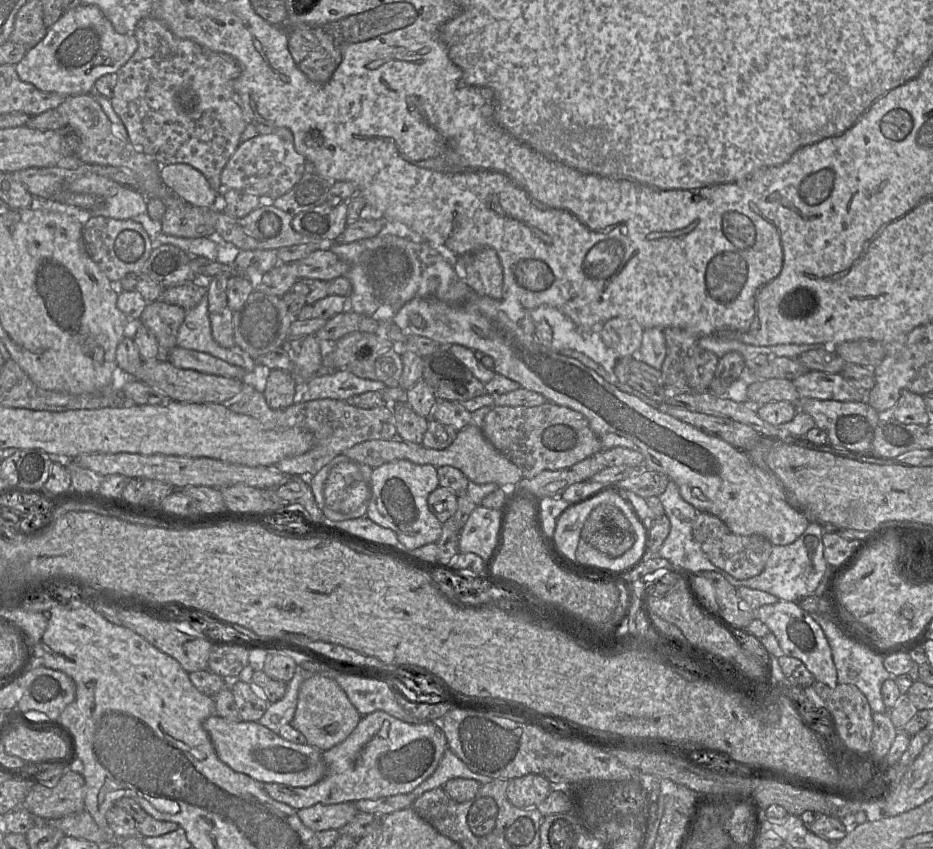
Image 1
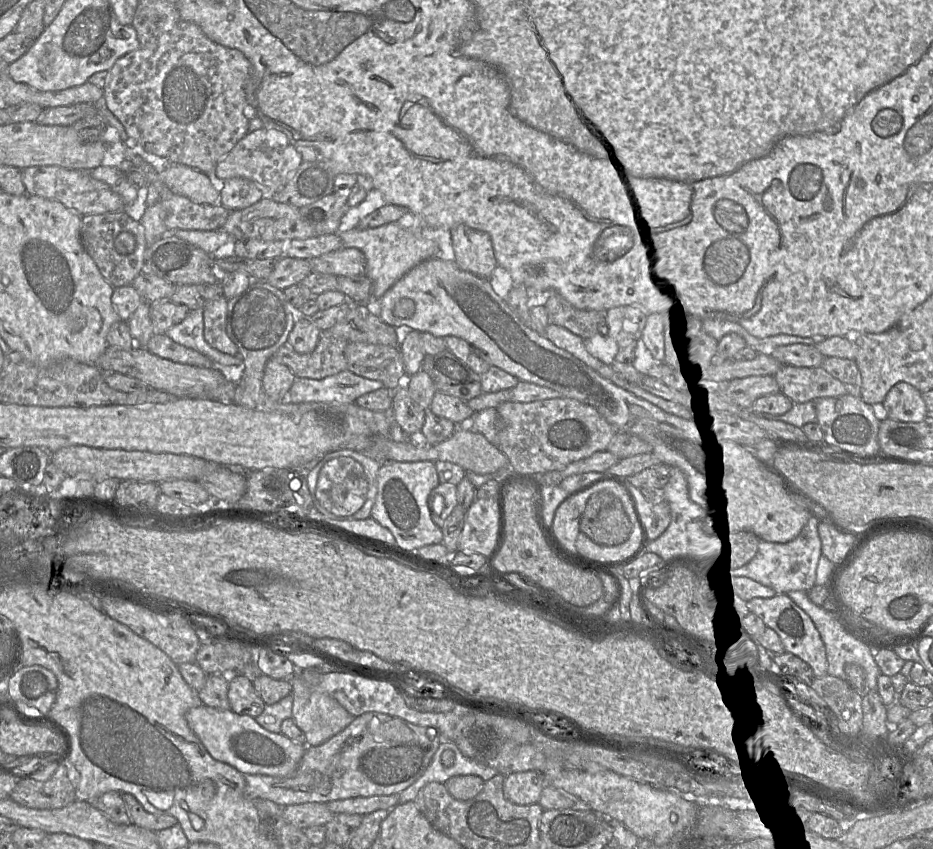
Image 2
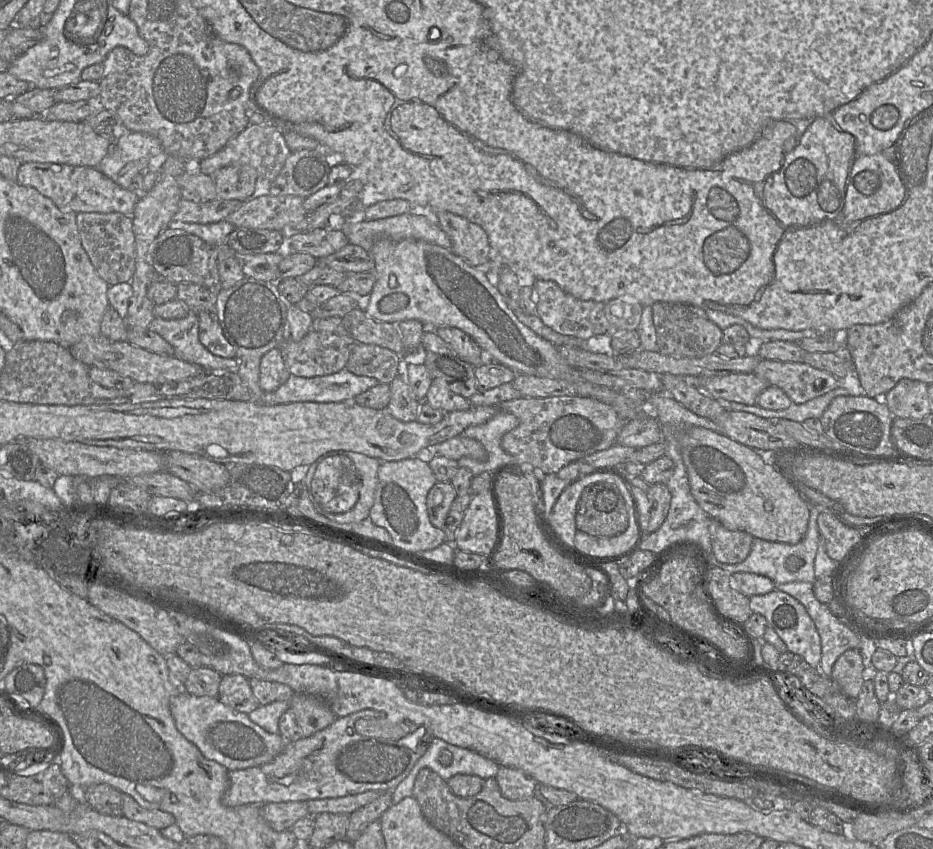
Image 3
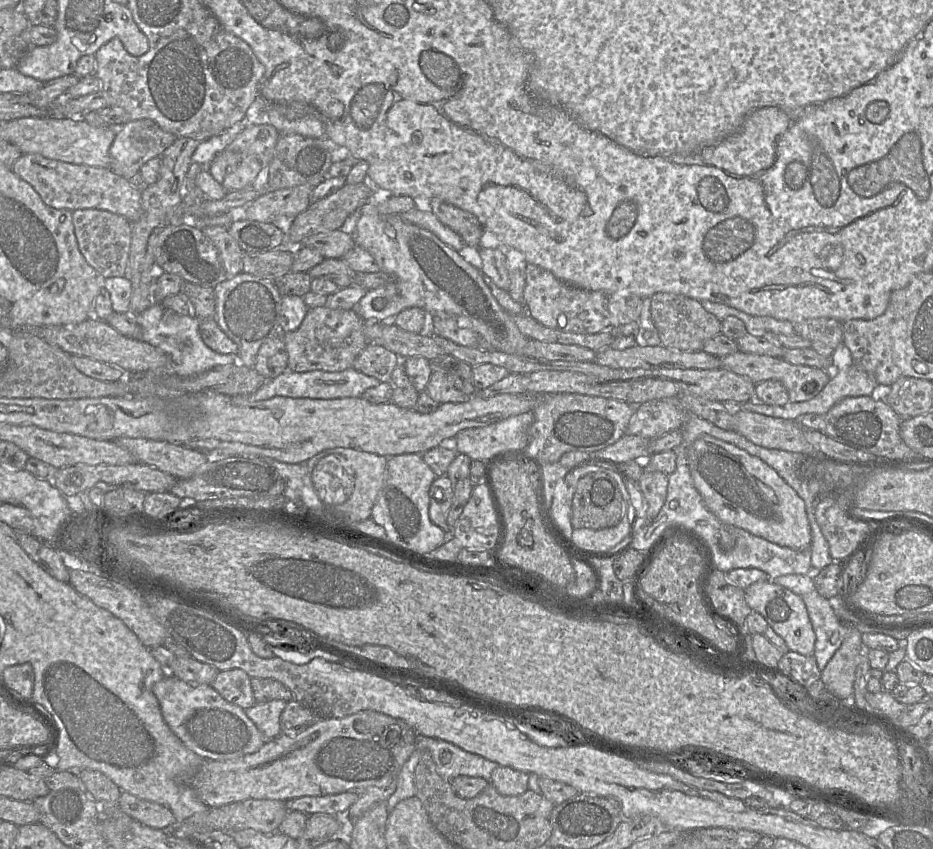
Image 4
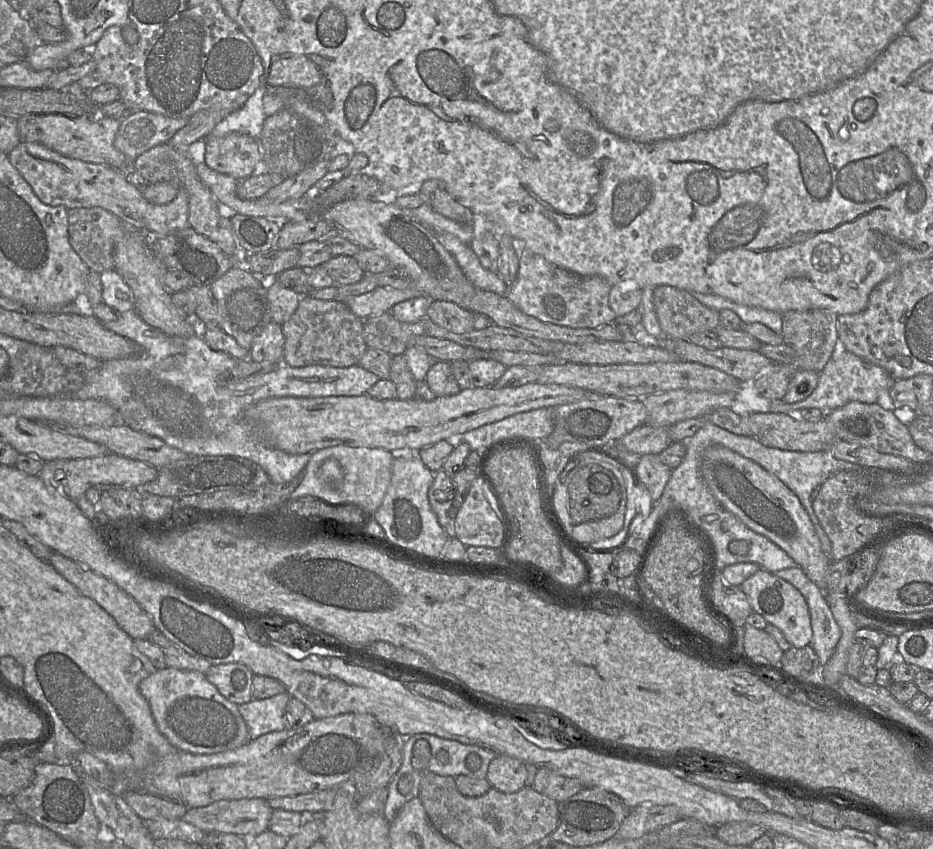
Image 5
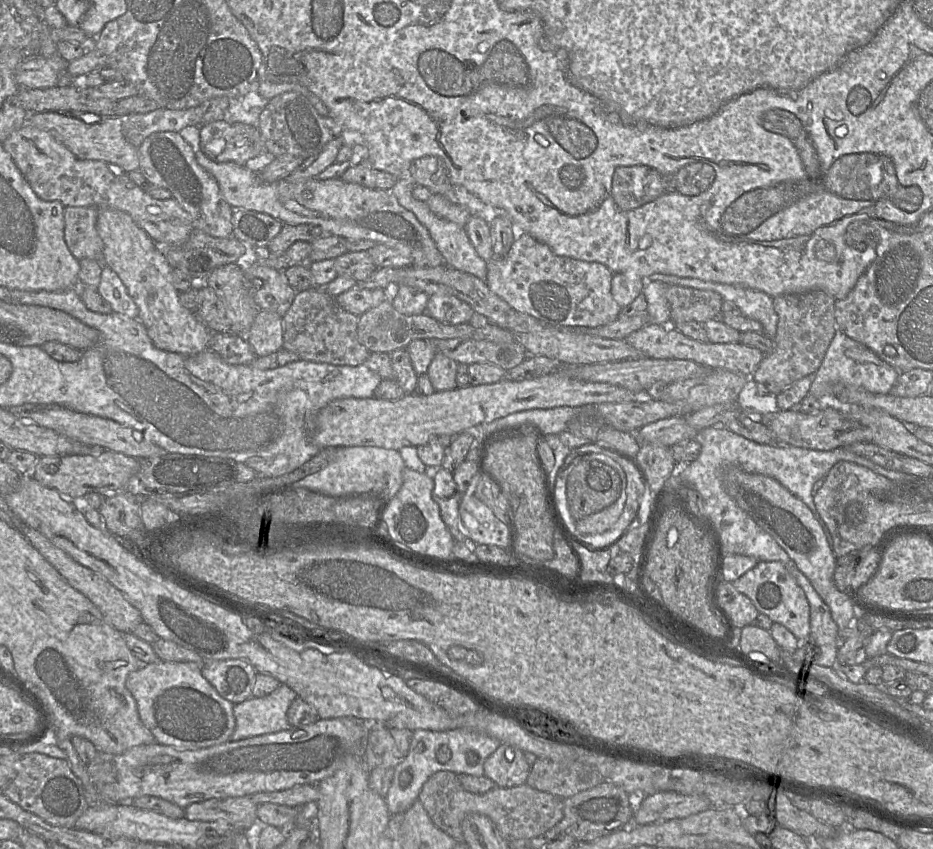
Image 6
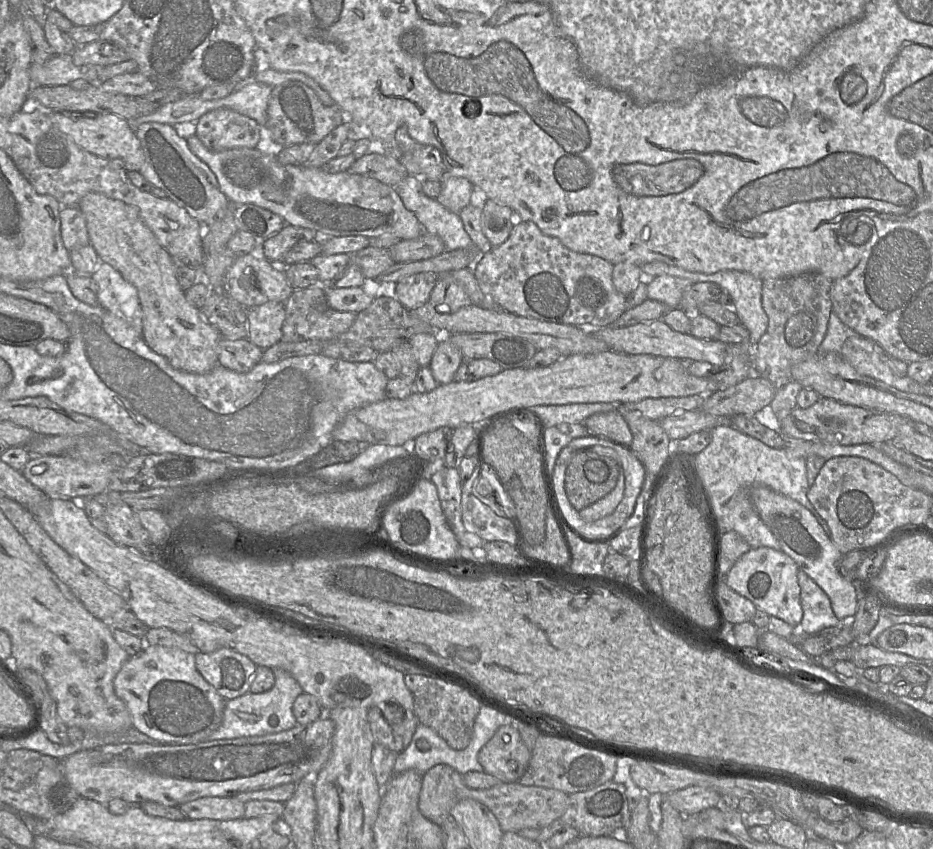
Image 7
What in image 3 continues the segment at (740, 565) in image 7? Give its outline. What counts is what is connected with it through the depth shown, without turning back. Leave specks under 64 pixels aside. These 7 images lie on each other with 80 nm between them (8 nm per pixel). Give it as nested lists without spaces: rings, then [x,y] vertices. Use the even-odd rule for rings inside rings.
[[[775,589],[767,594],[751,596],[749,603],[753,613],[765,617],[768,625],[775,630],[786,644],[789,652],[800,655],[809,665],[819,670],[822,653],[820,636],[813,620],[798,600],[783,591]]]

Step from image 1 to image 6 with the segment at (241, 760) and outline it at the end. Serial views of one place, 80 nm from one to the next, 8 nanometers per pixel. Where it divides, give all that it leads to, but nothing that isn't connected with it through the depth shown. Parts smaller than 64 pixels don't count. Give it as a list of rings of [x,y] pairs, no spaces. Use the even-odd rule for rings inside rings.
[[[166,661],[146,664],[128,676],[126,687],[137,702],[141,721],[153,734],[157,743],[178,749],[195,750],[230,741],[236,724],[233,713],[235,704],[217,692],[202,675],[198,664]]]

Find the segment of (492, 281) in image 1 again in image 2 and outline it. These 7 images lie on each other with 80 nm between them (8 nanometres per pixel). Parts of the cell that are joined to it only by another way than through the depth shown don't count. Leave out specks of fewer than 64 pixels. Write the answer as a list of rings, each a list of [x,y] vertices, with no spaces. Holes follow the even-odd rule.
[[[465,225],[453,227],[450,234],[457,266],[488,280],[497,266],[489,235]]]

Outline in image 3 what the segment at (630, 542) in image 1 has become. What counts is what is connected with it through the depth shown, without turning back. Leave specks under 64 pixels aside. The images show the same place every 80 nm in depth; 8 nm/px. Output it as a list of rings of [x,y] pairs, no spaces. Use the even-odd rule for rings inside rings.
[[[613,483],[587,486],[577,505],[576,527],[590,536],[611,538],[625,532],[628,512],[625,501]]]

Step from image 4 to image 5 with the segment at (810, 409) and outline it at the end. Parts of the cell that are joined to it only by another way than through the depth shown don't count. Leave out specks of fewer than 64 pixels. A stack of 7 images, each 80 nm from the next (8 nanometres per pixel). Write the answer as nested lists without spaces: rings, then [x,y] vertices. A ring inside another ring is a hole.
[[[839,337],[831,358],[819,374],[818,385],[809,397],[793,404],[774,400],[771,413],[788,414],[803,408],[817,408],[825,413],[842,407],[851,401],[875,403],[882,400],[882,397],[889,392],[893,382],[892,377],[884,368],[848,351]]]

